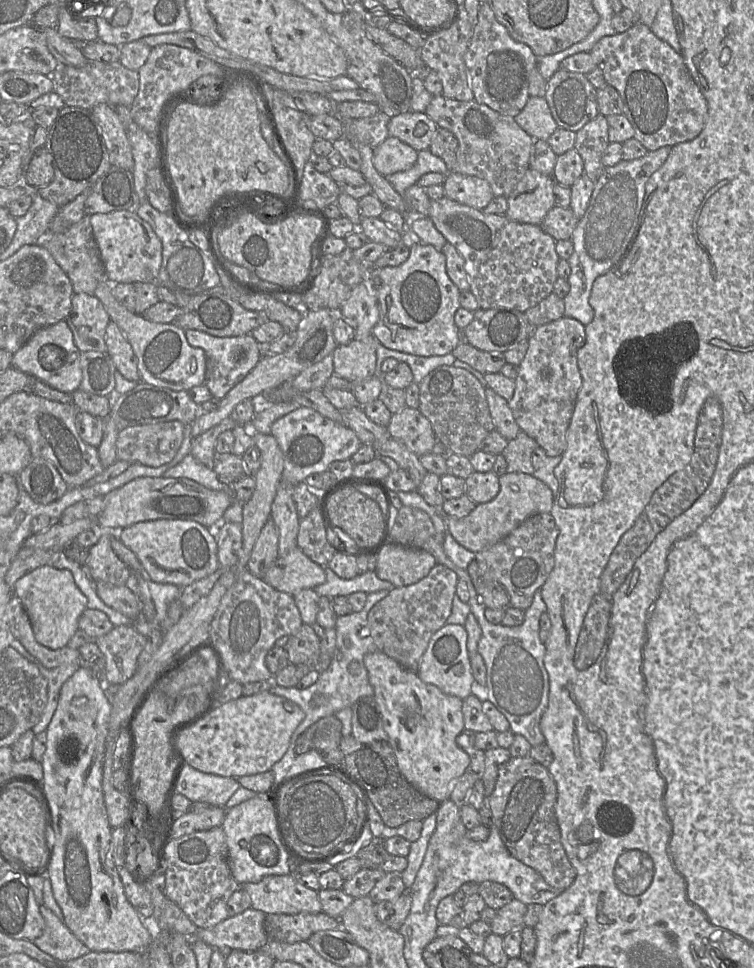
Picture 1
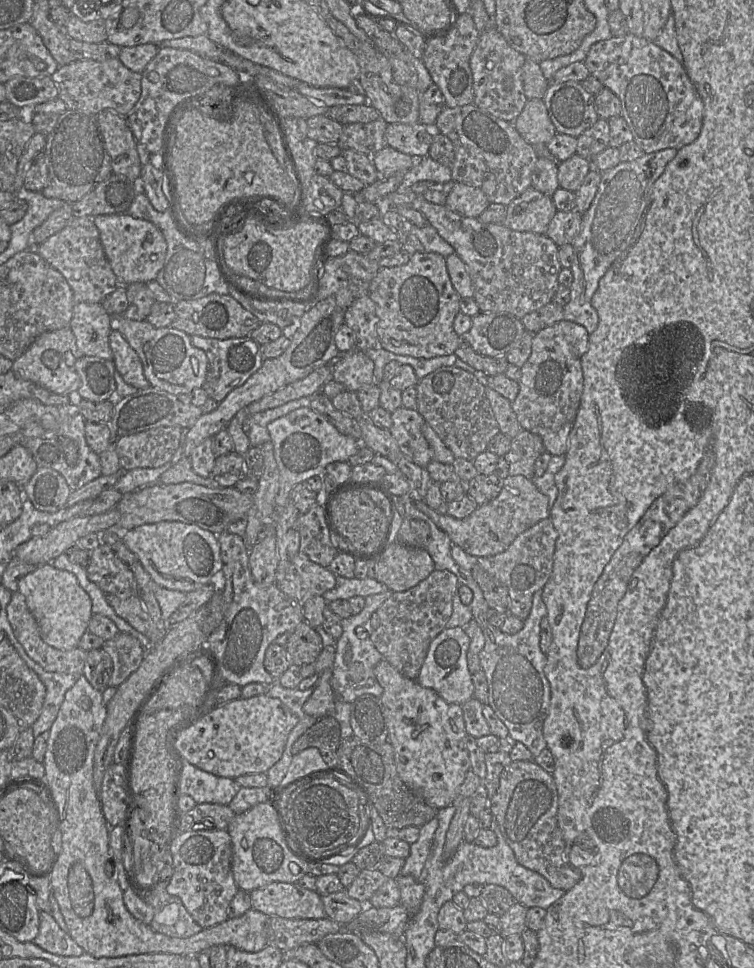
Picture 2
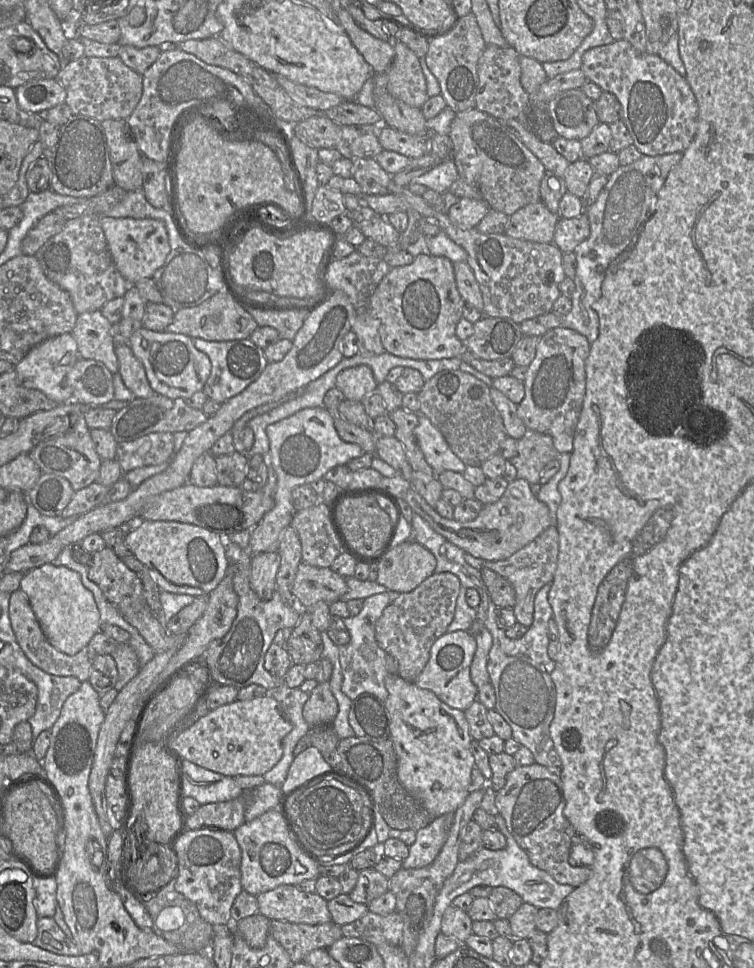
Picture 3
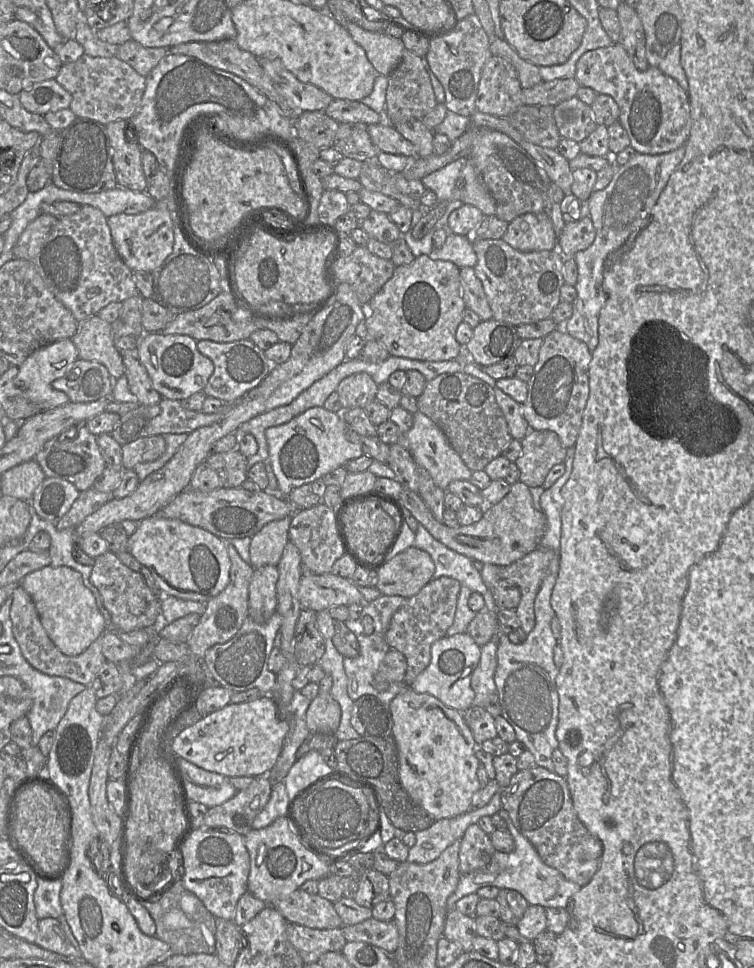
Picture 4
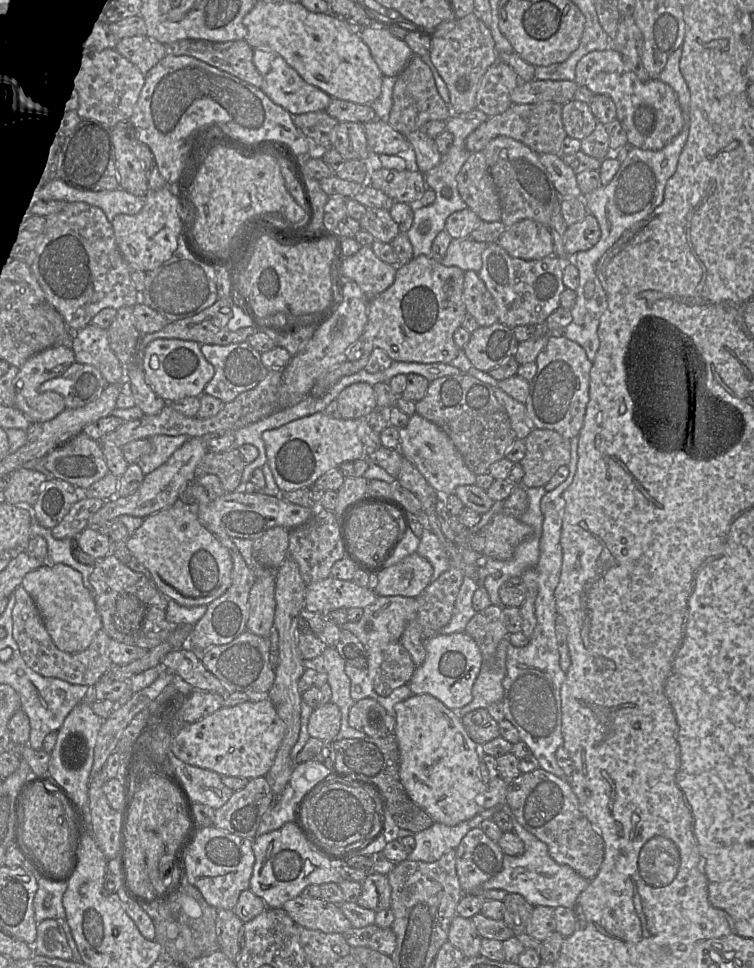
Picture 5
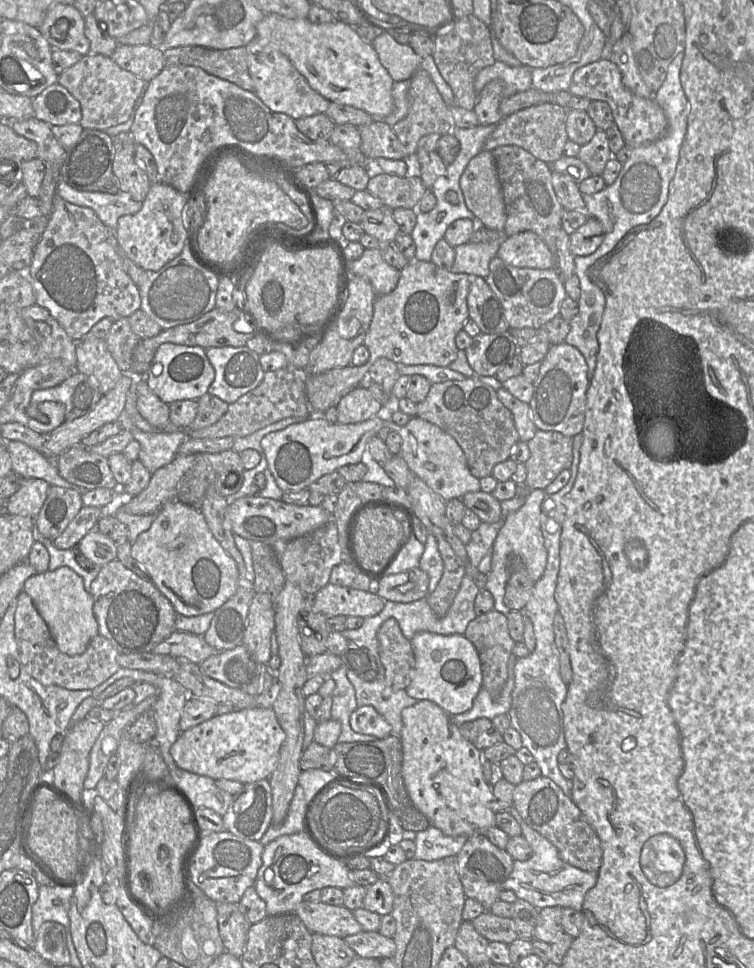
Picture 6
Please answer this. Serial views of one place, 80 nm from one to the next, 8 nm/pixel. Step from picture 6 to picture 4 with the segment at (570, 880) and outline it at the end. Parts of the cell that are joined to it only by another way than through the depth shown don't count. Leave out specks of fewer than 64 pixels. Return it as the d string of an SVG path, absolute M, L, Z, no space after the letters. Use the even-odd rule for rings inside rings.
M501 808L498 814L506 822L507 830L515 841L514 851L509 853L495 851L486 866L467 874L460 874L457 888L447 899L448 911L455 908L455 903L459 899L468 894L476 893L483 886L496 886L500 889L516 890L530 905L566 909L569 899L581 889L581 886L567 880L558 870L543 862L534 846L514 826L505 809Z

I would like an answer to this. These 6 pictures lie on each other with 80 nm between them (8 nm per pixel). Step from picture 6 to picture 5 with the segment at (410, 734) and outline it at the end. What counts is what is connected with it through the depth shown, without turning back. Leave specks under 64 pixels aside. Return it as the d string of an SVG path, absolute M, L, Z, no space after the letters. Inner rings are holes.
M430 694L412 695L394 706L396 713L395 735L400 751L400 780L407 794L420 805L434 820L455 826L473 818L483 809L476 802L478 794L485 790L480 778L481 760L477 745L466 732L462 719L454 710L447 708L440 700Z

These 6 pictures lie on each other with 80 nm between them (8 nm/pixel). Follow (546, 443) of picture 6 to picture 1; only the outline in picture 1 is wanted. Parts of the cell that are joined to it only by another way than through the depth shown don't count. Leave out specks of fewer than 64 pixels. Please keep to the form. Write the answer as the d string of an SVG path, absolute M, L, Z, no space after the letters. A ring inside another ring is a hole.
M520 429L518 435L508 441L501 453L507 462L507 472L522 472L532 475L535 468L532 465L531 456L537 446L536 440Z

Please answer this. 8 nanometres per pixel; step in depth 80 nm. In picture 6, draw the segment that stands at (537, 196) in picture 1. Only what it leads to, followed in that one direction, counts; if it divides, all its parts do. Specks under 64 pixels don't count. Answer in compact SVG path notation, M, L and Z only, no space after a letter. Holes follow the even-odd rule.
M524 231L504 239L497 255L507 264L520 268L549 269L556 267L556 258L545 242L534 232Z

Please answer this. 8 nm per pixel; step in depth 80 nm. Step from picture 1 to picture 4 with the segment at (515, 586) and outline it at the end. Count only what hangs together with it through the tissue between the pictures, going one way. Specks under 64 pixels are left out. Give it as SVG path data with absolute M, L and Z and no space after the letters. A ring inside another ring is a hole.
M539 546L516 562L500 568L500 579L513 580L520 588L521 599L516 614L527 634L535 626L534 601L552 556L552 550Z

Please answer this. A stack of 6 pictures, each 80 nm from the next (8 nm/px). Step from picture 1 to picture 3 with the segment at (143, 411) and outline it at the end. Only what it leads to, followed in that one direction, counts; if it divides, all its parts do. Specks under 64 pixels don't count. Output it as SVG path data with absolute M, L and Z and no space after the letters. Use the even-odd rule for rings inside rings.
M155 393L148 398L137 397L117 411L110 427L110 432L117 443L130 442L155 432L189 432L208 419L202 410L187 405L183 398L168 398Z

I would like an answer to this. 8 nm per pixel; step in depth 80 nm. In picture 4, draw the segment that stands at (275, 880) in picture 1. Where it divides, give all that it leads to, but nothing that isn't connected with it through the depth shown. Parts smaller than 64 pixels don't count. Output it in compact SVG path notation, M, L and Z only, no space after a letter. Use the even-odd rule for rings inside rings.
M301 889L295 890L276 904L267 906L274 906L288 923L299 924L312 929L333 929L343 926L342 920L332 902L318 894L309 894Z

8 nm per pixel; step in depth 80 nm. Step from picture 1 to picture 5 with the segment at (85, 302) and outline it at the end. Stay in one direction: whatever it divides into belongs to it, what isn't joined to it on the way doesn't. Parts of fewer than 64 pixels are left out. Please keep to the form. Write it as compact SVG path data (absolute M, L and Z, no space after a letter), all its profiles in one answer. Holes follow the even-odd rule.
M90 323L74 332L72 350L77 363L96 367L109 384L125 379L125 368L110 347L107 329Z

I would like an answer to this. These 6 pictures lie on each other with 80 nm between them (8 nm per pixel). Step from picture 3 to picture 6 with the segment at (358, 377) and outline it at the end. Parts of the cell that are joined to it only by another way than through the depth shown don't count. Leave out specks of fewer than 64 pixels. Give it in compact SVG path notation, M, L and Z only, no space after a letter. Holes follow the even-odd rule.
M355 387L336 406L337 423L354 424L368 420L375 417L381 407L368 388Z

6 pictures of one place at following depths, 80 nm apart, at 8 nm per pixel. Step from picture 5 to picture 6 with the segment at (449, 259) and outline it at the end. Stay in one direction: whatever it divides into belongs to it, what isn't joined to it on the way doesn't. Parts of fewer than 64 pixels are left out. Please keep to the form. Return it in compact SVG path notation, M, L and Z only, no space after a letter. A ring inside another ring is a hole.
M505 238L491 242L472 243L454 247L455 260L449 269L453 273L476 275L485 279L489 274L489 263L497 255Z

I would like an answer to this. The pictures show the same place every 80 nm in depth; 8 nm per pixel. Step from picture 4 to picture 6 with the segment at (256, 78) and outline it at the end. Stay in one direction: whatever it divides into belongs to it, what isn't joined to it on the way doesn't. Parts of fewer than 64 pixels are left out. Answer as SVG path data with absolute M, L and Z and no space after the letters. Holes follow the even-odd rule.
M179 46L164 50L165 66L195 66L218 78L254 92L248 69L246 47L211 49L202 46Z

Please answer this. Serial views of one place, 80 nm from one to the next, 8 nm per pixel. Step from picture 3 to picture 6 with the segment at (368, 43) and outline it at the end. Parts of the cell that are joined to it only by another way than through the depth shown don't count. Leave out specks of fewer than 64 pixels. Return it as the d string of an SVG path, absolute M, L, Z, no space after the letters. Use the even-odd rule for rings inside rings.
M386 31L377 36L371 44L394 82L410 80L421 66L422 57L416 54L409 44L398 43Z

